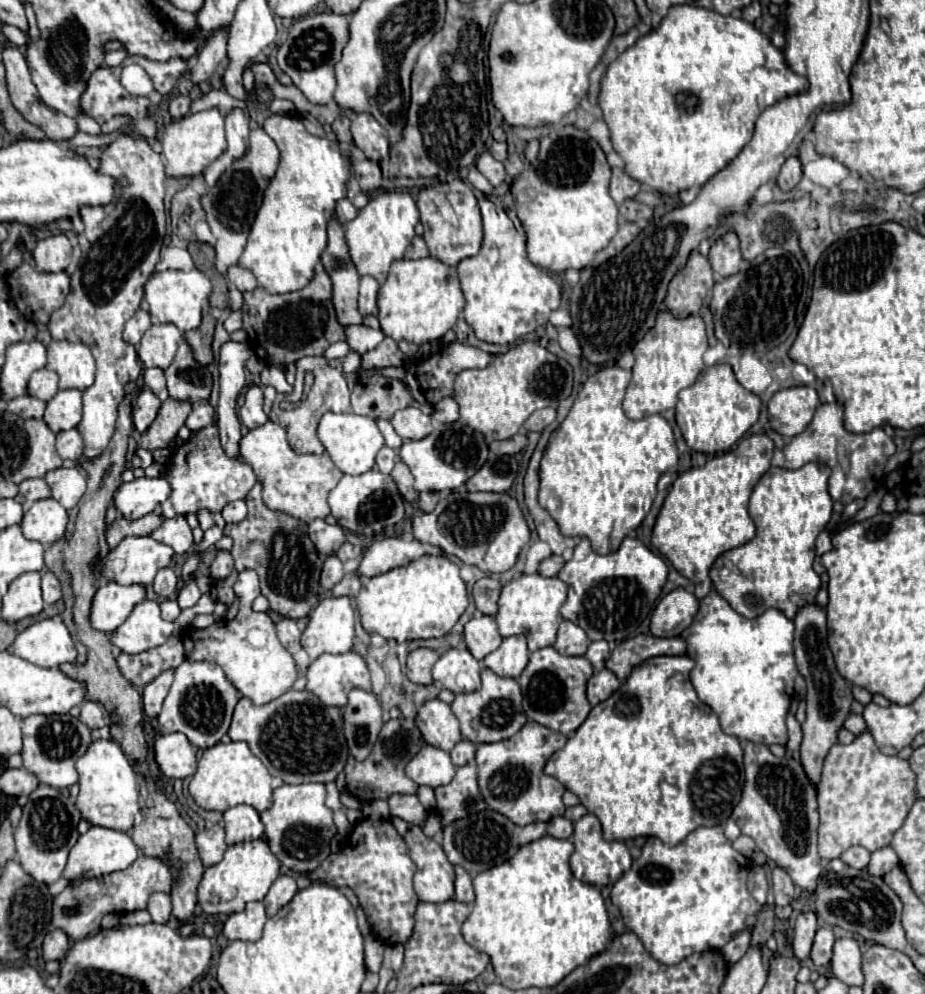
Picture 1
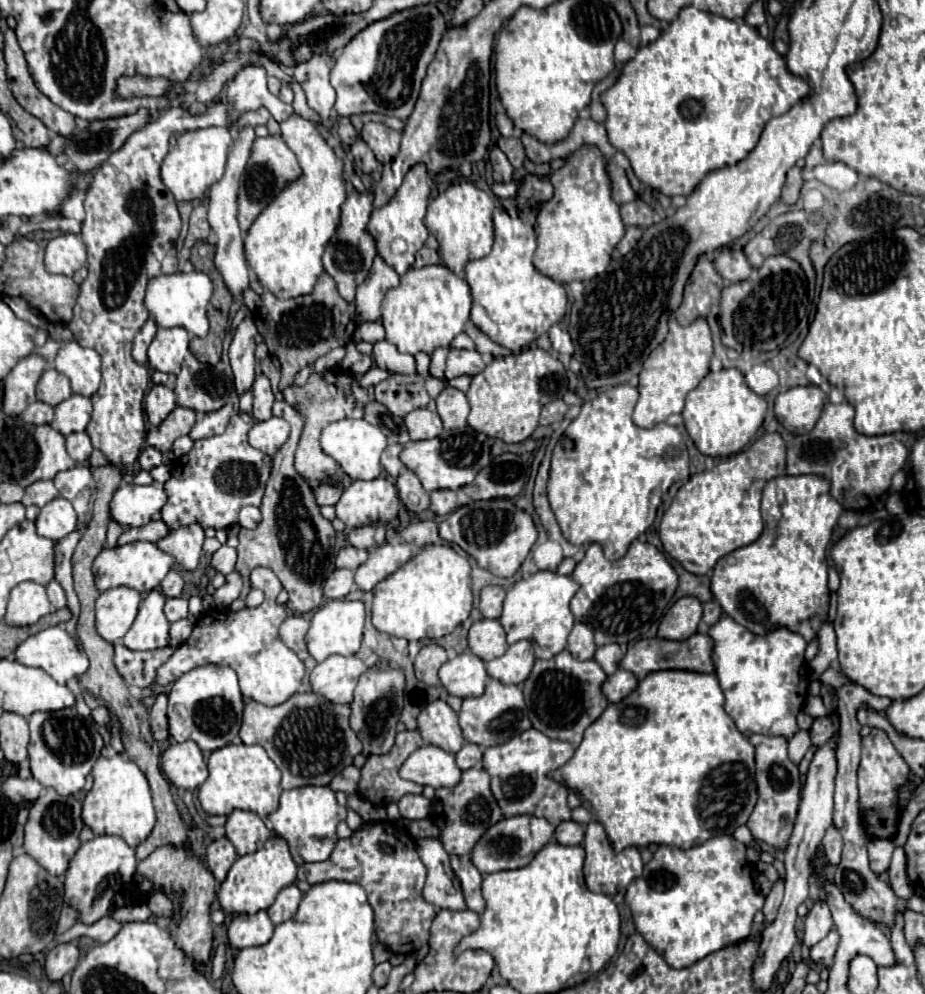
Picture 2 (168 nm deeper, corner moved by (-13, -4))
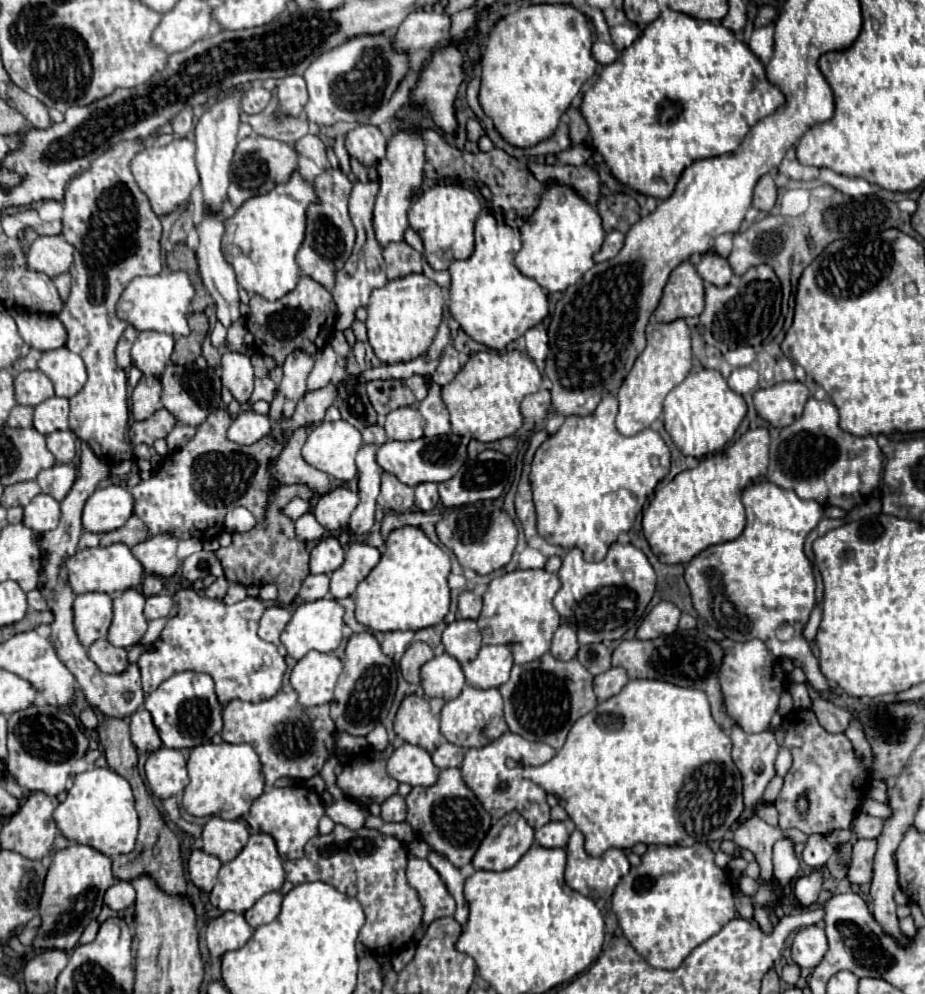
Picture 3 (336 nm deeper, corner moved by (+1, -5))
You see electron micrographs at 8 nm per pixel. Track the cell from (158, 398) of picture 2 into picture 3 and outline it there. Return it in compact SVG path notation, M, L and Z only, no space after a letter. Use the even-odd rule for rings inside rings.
M144 376L132 392L132 416L134 420L146 420L160 408L160 380L154 376Z

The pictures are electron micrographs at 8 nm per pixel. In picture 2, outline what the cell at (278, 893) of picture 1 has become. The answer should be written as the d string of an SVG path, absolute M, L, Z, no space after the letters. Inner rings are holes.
M296 885L284 887L284 889L278 893L276 901L268 907L270 921L272 921L274 925L280 925L280 923L288 921L288 919L296 913L300 901L302 901L302 893L300 893L300 889L298 889Z

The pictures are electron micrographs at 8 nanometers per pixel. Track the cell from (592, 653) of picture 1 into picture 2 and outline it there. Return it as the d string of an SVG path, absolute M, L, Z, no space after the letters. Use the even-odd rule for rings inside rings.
M602 645L596 649L596 655L594 655L594 659L600 663L600 667L604 669L606 675L612 675L618 669L622 657L624 655L618 645Z

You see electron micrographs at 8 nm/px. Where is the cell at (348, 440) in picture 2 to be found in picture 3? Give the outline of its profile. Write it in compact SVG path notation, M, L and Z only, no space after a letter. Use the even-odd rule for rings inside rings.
M338 420L338 422L322 422L320 426L312 428L308 434L308 440L302 448L302 456L308 464L312 464L314 468L342 480L342 482L350 482L358 476L358 468L356 468L356 454L362 446L362 434L360 430L356 430L352 424L348 424L346 420Z

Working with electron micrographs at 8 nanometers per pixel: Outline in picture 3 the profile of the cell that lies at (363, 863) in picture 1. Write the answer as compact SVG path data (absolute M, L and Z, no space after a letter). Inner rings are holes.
M336 824L328 836L318 834L306 844L304 858L284 862L284 870L286 880L290 878L294 886L322 880L336 886L340 892L358 898L366 914L366 924L362 926L358 940L372 954L394 958L406 948L406 944L422 926L422 904L416 896L416 890L406 882L406 862L408 850L394 836L380 834L378 830L370 830L366 826L350 830L342 824Z

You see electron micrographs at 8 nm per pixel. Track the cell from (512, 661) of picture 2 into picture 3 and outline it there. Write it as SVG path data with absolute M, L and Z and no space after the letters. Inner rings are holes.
M482 646L480 654L462 666L466 682L476 688L498 688L510 680L514 666L508 646Z

